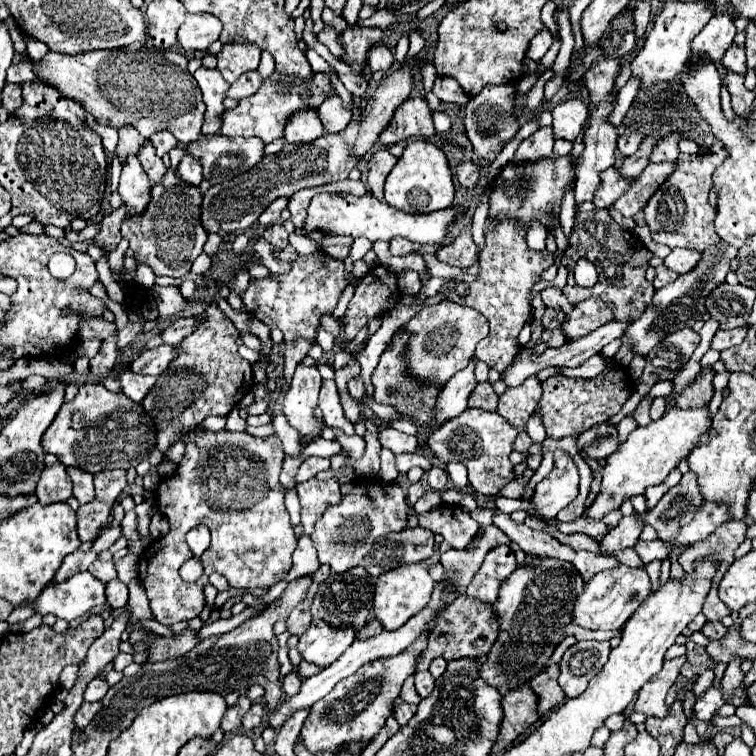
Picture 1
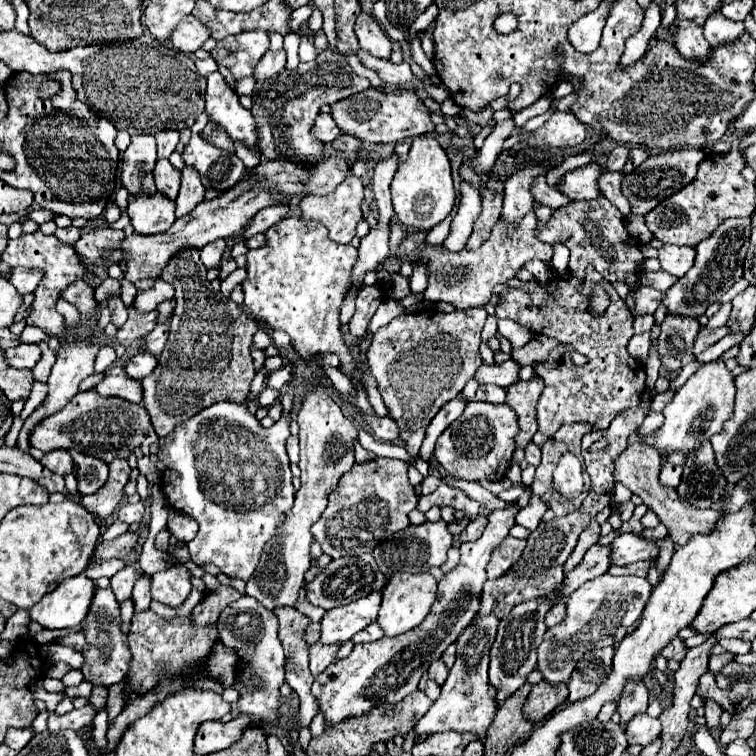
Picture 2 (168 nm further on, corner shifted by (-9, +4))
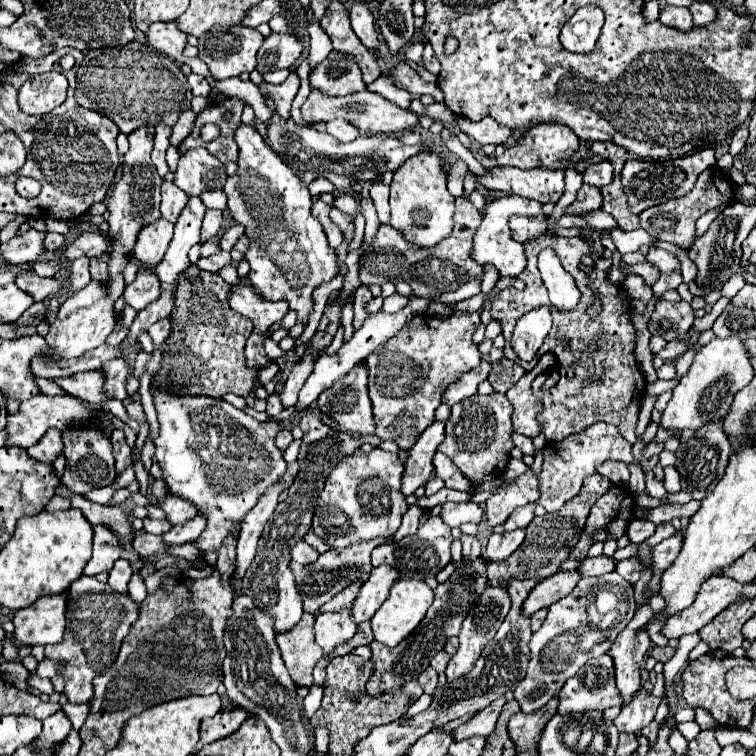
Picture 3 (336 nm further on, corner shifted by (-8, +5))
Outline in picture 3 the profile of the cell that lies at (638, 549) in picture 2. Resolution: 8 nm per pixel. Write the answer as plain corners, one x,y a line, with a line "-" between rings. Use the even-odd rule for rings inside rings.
599,554
595,558
585,558
585,562
579,566
579,572
581,572
581,576
601,576
605,572
613,572
615,566
617,566
617,562
613,556

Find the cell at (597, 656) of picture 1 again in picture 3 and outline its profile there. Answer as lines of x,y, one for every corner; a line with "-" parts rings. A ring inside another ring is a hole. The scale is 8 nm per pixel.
609,654
589,660
559,692
559,714
569,716
587,710
621,706
621,696
615,686
615,666

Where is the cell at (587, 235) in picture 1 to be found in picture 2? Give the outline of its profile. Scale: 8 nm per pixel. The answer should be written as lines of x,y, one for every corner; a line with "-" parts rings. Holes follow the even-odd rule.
598,197
592,201
574,201
554,209
546,225
542,225
542,221
536,223
536,237
550,243
560,241
570,249
570,271
574,277
584,279
586,265
594,265
594,269
606,281
614,283
618,279
624,279
626,271
640,271
644,261
640,253
640,243
630,237
624,225
626,223
620,211
608,199

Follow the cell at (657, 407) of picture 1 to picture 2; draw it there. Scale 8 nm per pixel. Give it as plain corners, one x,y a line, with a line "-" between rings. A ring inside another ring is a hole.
650,413
644,421
642,421
642,425
640,425
640,437
646,437
650,431
656,431
660,425
662,425
662,421
664,421
664,417
662,417
662,413

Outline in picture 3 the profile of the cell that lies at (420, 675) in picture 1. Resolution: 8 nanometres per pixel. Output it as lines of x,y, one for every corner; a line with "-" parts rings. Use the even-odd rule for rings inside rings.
441,650
441,652
437,652
435,656
433,656
433,660
431,660
431,666
437,670
437,674
443,678
443,674
445,674
445,668
447,668
447,664
449,664
449,654
445,652
445,650

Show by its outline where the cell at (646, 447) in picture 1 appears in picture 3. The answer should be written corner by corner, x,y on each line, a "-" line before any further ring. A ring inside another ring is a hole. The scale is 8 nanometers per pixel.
735,336
729,338
713,338
709,344
701,348
701,352
695,356
689,372
679,380
677,388
673,390
673,396
661,416
659,426
663,430
671,432
683,432
683,430
699,430
707,422
721,420
727,414
727,408
731,406
731,400
735,392
745,388
753,380
755,372
749,364
749,354
743,348
743,342

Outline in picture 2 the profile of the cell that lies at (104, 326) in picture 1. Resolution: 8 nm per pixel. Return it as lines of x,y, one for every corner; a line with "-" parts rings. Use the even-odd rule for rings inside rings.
82,279
74,281
70,287
66,287
60,293
62,299
72,303
84,317
96,317
96,299
94,299
94,289
84,283

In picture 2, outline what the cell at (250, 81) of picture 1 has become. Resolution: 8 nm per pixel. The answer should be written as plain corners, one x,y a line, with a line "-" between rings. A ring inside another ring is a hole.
280,49
280,51
266,51
262,61
258,61
258,67
256,67
256,73
254,77
264,81
264,79
270,79
274,75
278,75
286,65
286,51

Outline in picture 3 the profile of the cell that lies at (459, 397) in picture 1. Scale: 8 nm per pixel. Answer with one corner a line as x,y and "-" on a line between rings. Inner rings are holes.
433,422
423,436
415,442
415,448
411,448
405,474
403,474
403,494
413,494
419,486
423,486
433,472
433,456
437,452
437,446
445,438
445,422

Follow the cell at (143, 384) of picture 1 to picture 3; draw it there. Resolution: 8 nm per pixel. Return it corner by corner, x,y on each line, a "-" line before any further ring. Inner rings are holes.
89,370
89,372
77,372
67,378
57,378
55,380
67,394
79,396
91,404
101,404
107,402
109,398
105,396
103,388
103,372
101,370

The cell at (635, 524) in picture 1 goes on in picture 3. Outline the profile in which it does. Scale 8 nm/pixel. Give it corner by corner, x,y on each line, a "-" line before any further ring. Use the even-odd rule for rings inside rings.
561,570
555,576
541,580
529,594
529,598
523,604
523,614
525,616
533,616
539,608
547,608
551,604
555,604
557,600
561,600
563,596
567,596
579,580
579,572
577,570

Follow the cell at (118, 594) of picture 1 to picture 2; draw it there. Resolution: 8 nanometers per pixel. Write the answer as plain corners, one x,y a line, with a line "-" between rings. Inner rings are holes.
126,565
124,569
120,569
120,573
116,573
110,579
110,587
112,587
118,601
126,601
132,597
132,589
134,589
136,579
138,579
138,571
132,565

